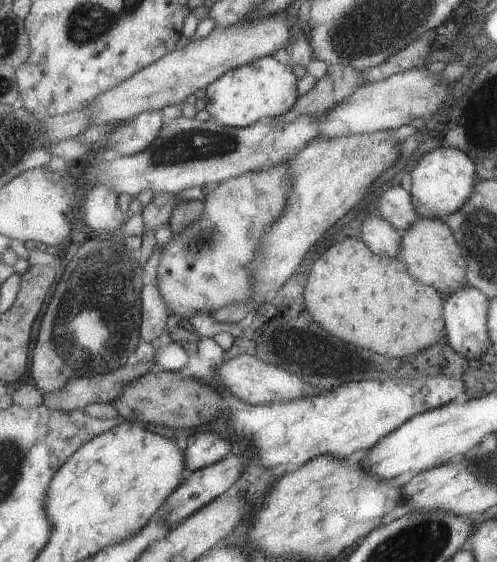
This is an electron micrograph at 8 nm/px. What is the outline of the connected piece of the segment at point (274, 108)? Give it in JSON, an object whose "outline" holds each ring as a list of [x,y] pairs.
{"outline":[[[269,55],[249,64],[228,70],[206,88],[205,109],[211,116],[228,127],[243,128],[262,118],[274,119],[289,112],[299,96],[299,76],[293,66],[282,64]]]}

